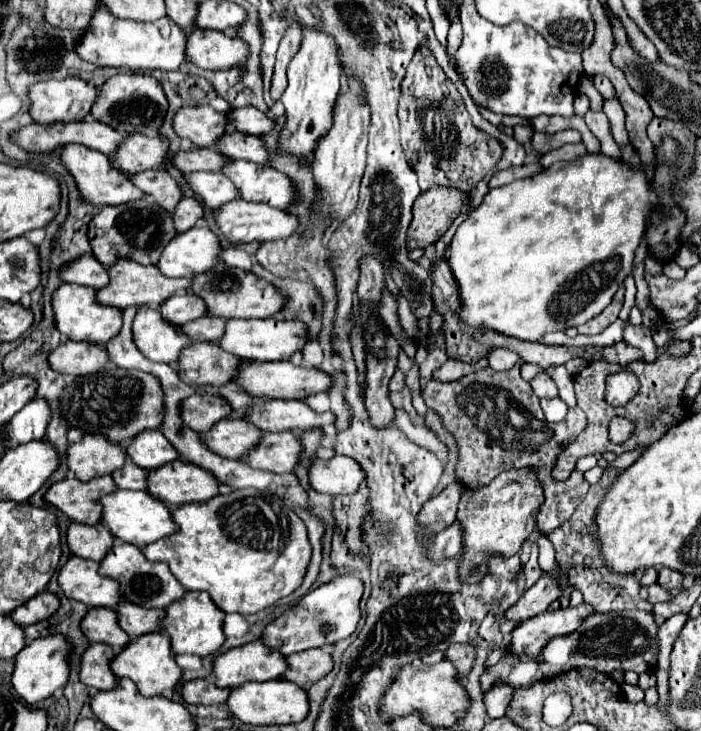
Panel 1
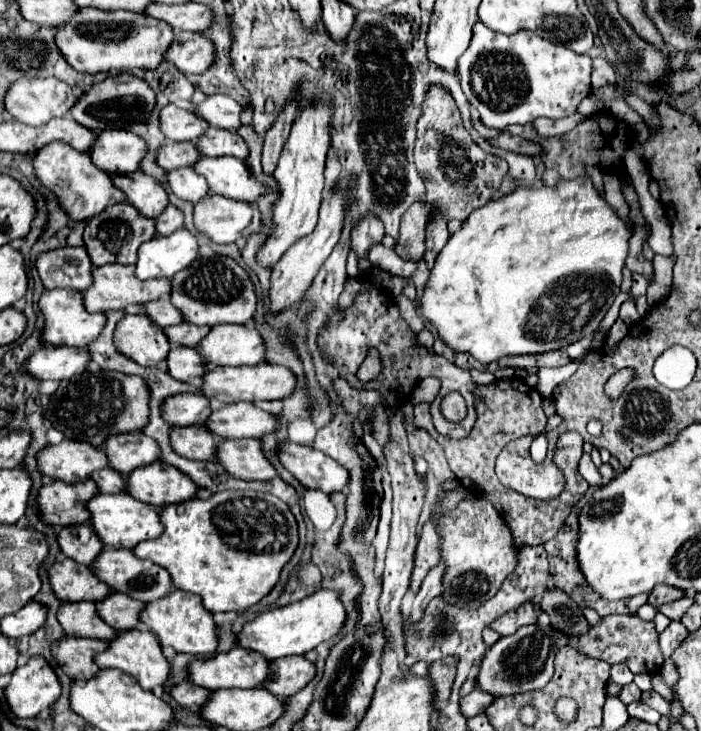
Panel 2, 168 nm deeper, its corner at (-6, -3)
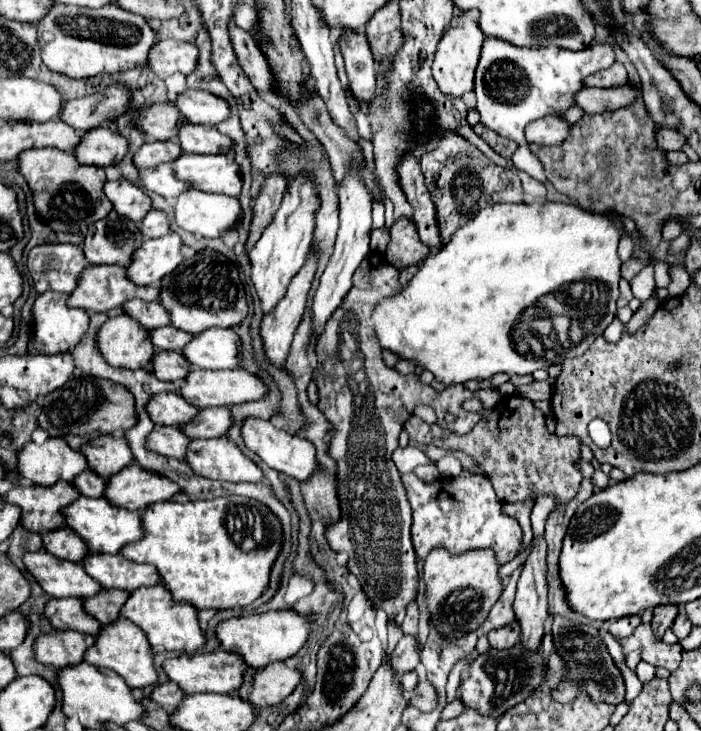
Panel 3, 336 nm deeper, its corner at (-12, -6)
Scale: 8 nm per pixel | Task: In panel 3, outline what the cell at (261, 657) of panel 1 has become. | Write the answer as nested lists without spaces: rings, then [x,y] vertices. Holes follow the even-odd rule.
[[[214,650],[214,652],[206,652],[206,654],[182,654],[182,656],[168,658],[162,664],[162,670],[186,694],[198,694],[198,692],[234,694],[240,688],[240,684],[242,684],[242,676],[246,672],[246,664],[236,654],[230,654],[226,650]]]

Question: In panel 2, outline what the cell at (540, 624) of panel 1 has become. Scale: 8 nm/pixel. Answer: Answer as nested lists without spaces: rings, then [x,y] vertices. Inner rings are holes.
[[[536,623],[518,629],[518,633],[514,635],[500,637],[500,641],[494,643],[484,655],[484,661],[478,673],[478,687],[496,697],[526,693],[526,691],[544,687],[552,679],[556,651],[562,645],[568,645],[568,641],[570,637],[566,637],[566,633],[558,633],[552,625],[542,627]]]

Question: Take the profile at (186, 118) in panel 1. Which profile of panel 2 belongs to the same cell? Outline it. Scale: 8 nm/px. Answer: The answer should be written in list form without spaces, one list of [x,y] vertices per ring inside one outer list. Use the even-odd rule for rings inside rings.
[[[168,105],[162,109],[160,127],[168,139],[190,141],[190,143],[196,143],[198,137],[202,137],[202,133],[208,129],[202,117],[198,117],[194,111],[178,109],[176,105]]]

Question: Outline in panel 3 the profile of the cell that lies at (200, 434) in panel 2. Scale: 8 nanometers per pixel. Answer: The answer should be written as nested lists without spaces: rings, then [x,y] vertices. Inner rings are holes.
[[[154,426],[148,434],[148,450],[176,460],[184,460],[188,442],[190,438],[186,438],[176,426]]]

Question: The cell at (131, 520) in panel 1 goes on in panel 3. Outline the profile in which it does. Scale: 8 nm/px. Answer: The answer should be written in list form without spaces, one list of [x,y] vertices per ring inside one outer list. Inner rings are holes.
[[[76,498],[72,504],[62,508],[62,516],[66,516],[66,526],[72,528],[86,544],[90,552],[108,552],[116,554],[124,544],[136,542],[142,538],[142,520],[138,512],[128,512],[124,508],[116,508],[108,504],[106,498],[90,500],[90,498]]]

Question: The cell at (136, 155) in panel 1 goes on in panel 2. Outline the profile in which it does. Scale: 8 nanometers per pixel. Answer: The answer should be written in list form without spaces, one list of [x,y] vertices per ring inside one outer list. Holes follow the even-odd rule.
[[[106,129],[98,135],[96,145],[92,147],[92,161],[102,171],[116,173],[136,173],[142,159],[146,157],[146,141],[132,131]]]

